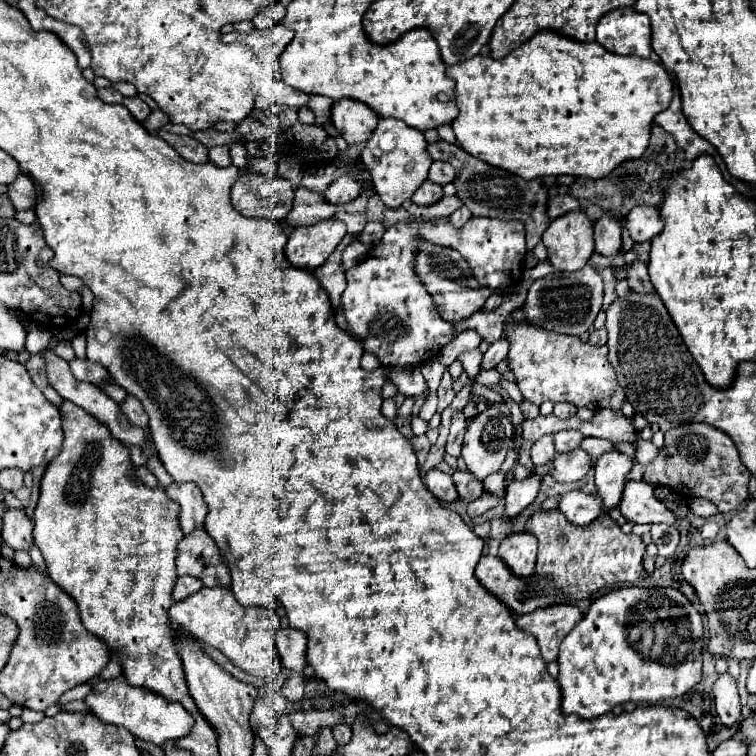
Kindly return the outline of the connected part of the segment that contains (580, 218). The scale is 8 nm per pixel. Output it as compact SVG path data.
M569 211L553 219L543 233L549 261L559 271L577 271L593 253L593 221L585 211Z

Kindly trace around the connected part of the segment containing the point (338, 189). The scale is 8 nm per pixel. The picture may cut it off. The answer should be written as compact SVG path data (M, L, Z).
M343 175L337 181L333 181L323 195L325 195L327 203L343 205L343 203L351 203L361 191L363 191L363 185L359 185L359 181L355 181L353 177Z

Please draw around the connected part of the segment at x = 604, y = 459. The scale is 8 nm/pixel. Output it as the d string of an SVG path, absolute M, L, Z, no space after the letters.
M611 451L599 457L595 465L595 495L603 501L605 511L611 511L619 505L631 465L633 459L619 451Z

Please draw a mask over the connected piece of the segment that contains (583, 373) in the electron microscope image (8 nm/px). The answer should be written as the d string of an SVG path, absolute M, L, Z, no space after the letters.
M525 323L515 325L505 337L511 341L507 355L509 369L515 373L517 387L529 403L541 405L543 401L569 401L577 407L587 407L593 413L599 409L621 411L625 393L607 361L607 347L595 347L583 343L579 337L559 335Z

